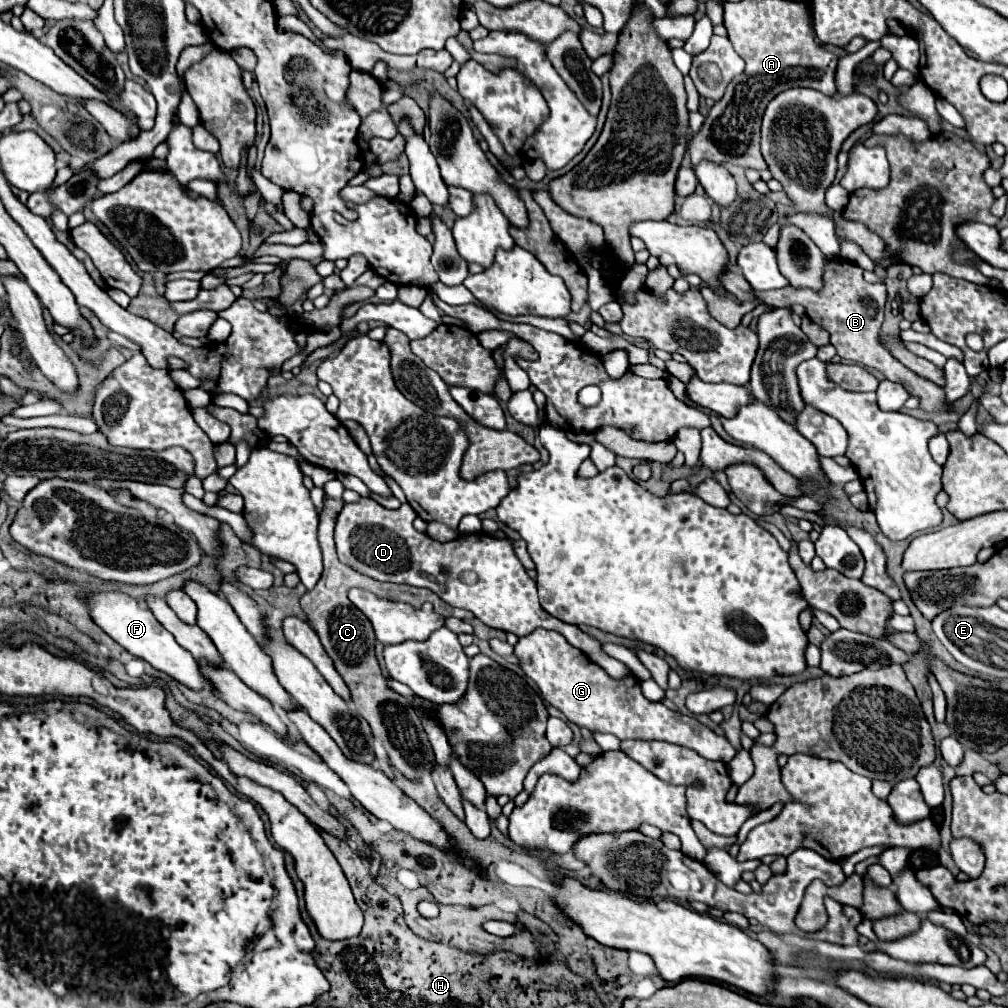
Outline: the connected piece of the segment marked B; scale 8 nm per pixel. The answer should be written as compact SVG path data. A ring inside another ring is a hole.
M831 260L825 266L825 286L819 292L813 290L797 290L793 286L785 286L781 290L769 290L769 292L757 292L759 300L771 306L789 306L789 302L799 302L807 308L807 316L825 328L831 334L831 344L837 348L837 354L843 360L851 360L857 364L863 364L867 368L875 368L885 374L887 380L903 384L909 394L921 398L921 408L931 412L931 410L941 410L945 402L943 390L933 384L925 382L923 376L917 376L915 372L909 372L899 360L895 360L881 344L879 344L879 328L883 322L883 308L887 300L887 286L885 282L869 284L863 278L863 270L847 260Z

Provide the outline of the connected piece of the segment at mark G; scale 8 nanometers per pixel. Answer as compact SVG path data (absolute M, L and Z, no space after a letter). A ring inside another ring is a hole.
M537 628L531 634L519 638L515 644L515 658L519 660L521 670L539 686L543 700L561 710L569 722L577 724L579 728L587 728L591 732L601 732L601 734L615 734L619 740L625 738L635 738L635 740L663 740L663 742L673 742L679 746L693 748L707 760L723 760L725 764L737 754L735 748L727 742L725 736L717 736L713 730L697 722L693 716L685 716L681 712L673 712L661 702L651 702L643 696L641 692L641 680L635 678L633 674L623 676L621 680L613 680L601 666L593 664L579 648L571 646L559 632Z

